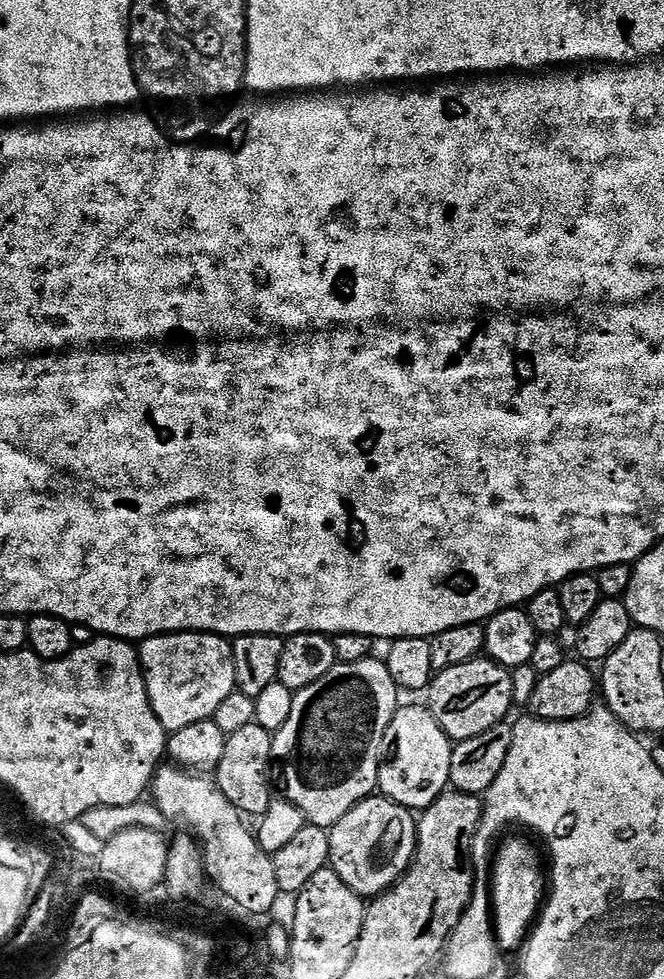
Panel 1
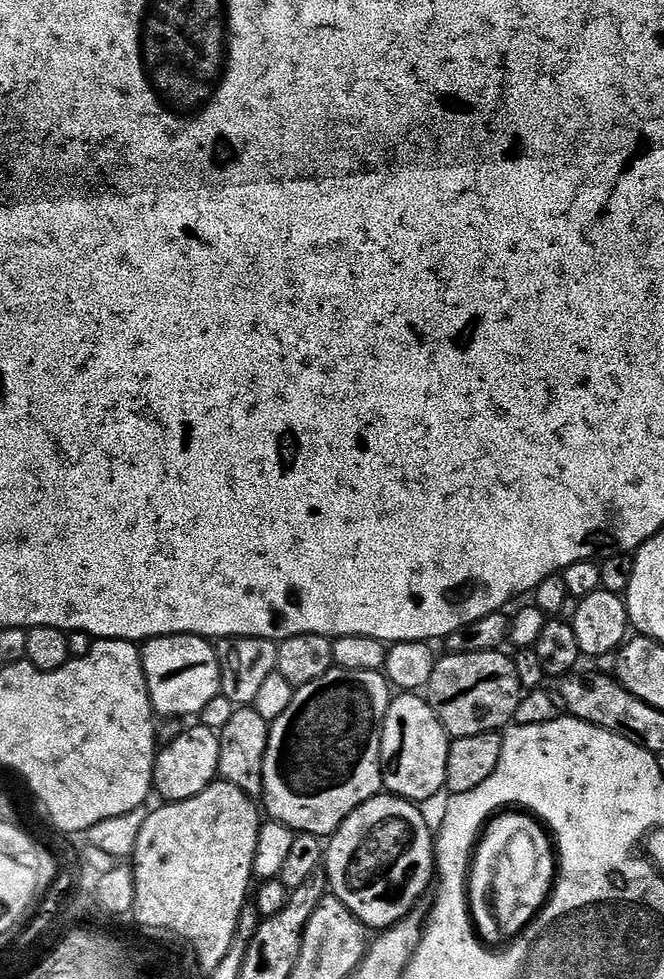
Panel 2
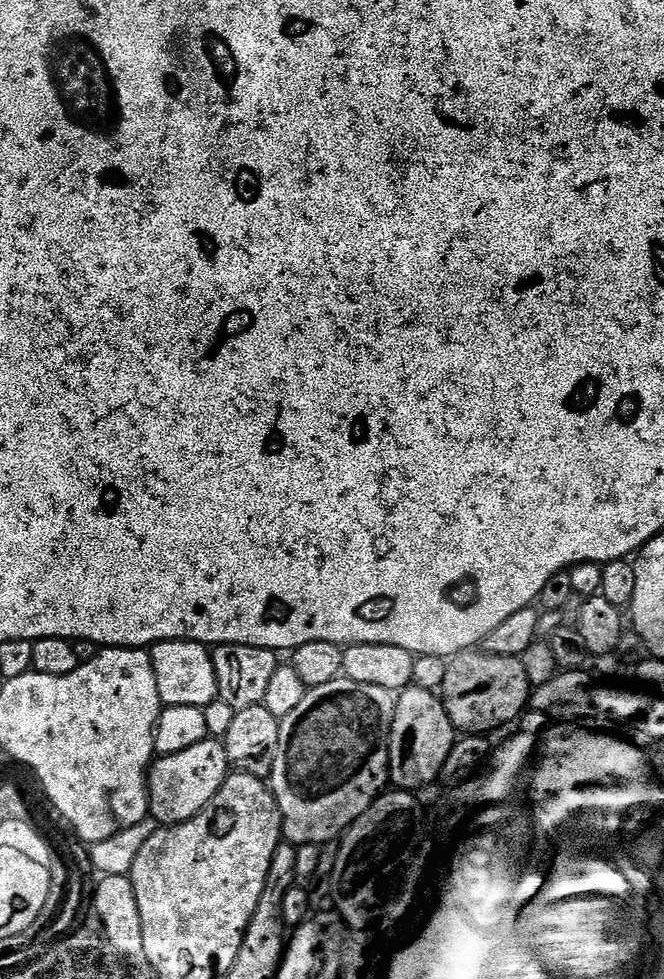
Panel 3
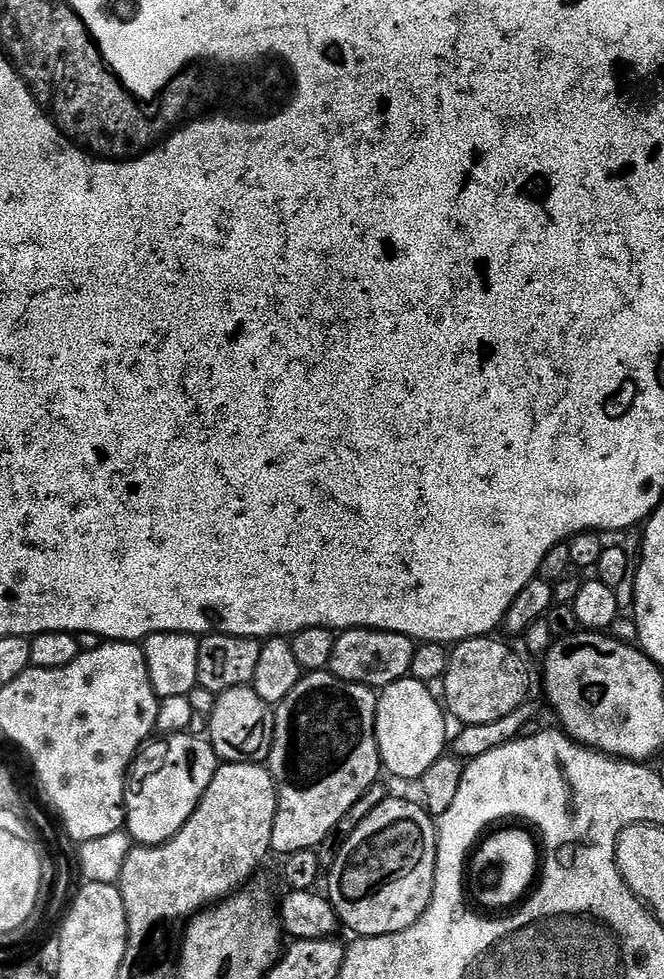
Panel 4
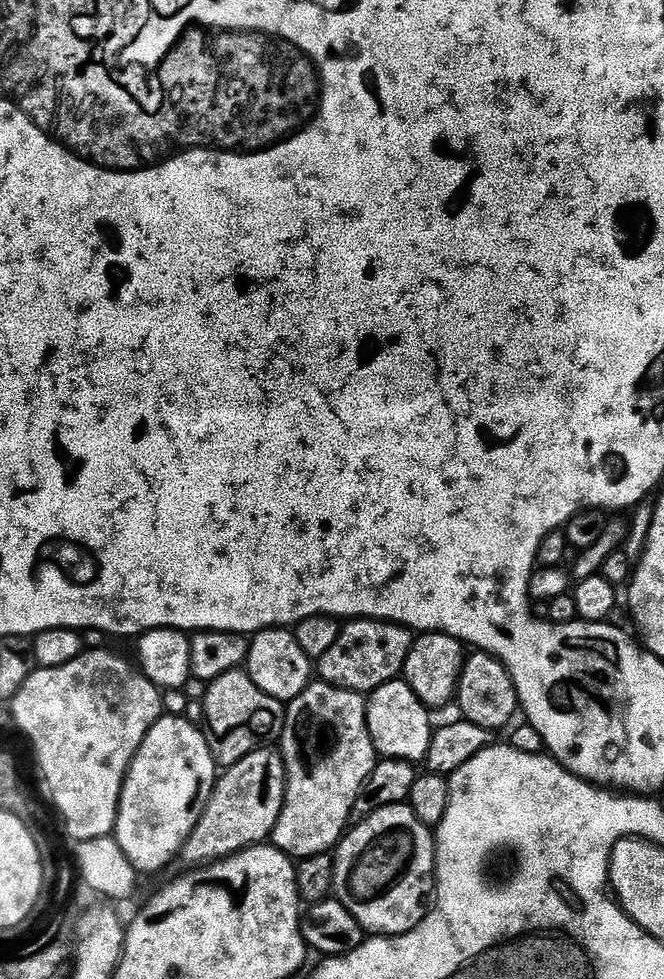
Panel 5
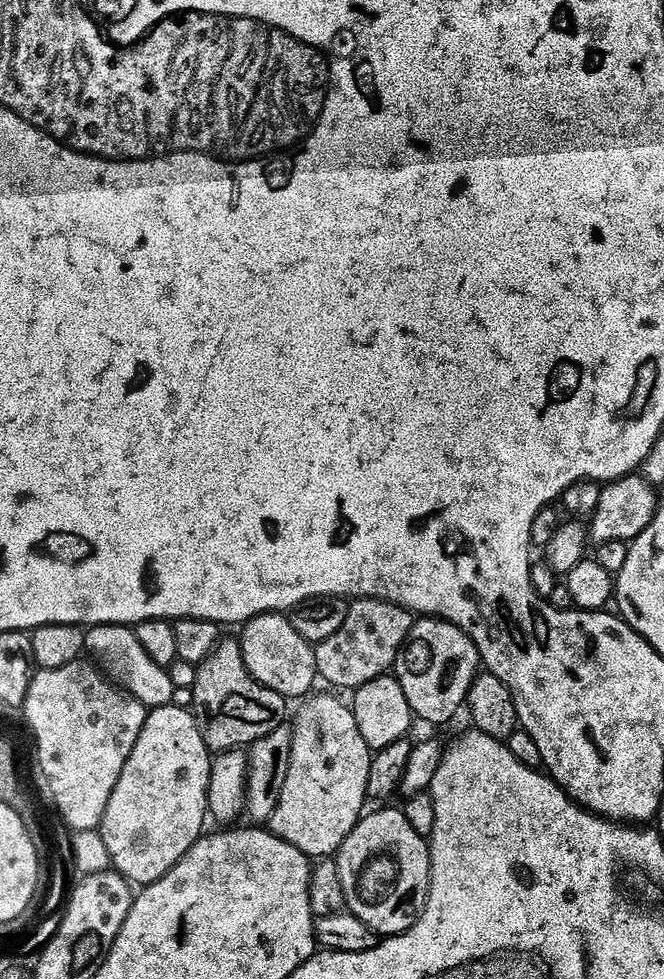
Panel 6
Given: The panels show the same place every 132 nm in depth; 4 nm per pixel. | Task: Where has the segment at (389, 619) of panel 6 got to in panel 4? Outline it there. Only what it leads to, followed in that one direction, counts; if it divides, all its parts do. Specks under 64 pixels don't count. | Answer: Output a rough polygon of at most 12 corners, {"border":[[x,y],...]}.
{"border":[[377,628],[337,635],[327,671],[382,690],[409,675],[417,645]]}

